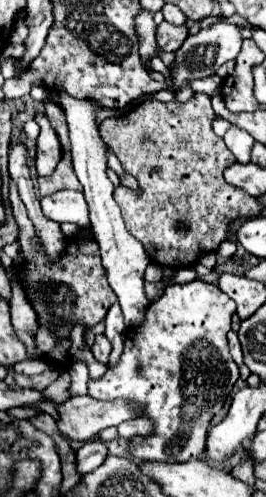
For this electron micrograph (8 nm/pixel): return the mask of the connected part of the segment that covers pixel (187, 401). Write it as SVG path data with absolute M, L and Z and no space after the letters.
M192 280L188 284L168 284L164 294L150 304L146 318L138 328L126 330L124 354L114 370L108 370L100 380L88 382L88 394L97 400L112 401L124 398L136 402L144 408L142 418L148 418L154 424L154 430L148 436L134 436L128 442L128 452L144 460L162 460L162 462L184 462L202 458L206 446L206 432L210 420L224 406L224 400L232 392L234 382L238 380L238 366L234 364L228 352L226 334L230 332L232 314L236 306L230 296L226 296L216 284L204 280Z

